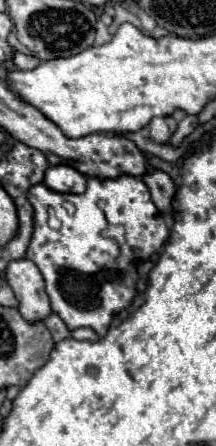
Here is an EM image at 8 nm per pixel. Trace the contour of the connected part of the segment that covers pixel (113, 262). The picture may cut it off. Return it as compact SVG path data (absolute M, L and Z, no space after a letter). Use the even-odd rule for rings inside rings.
M121 176L117 180L88 177L83 194L61 194L49 190L45 184L35 184L29 190L29 202L35 214L27 258L37 264L45 278L53 312L61 316L69 330L87 326L93 328L99 336L105 336L113 318L137 296L139 264L150 258L153 252L159 252L170 235L165 218L151 202L151 194L145 182L133 176ZM65 202L73 206L73 212L67 210ZM49 206L61 220L59 230L47 226ZM97 208L101 214L105 214L107 226L125 228L125 246L113 238L105 238L101 230L97 230Z

